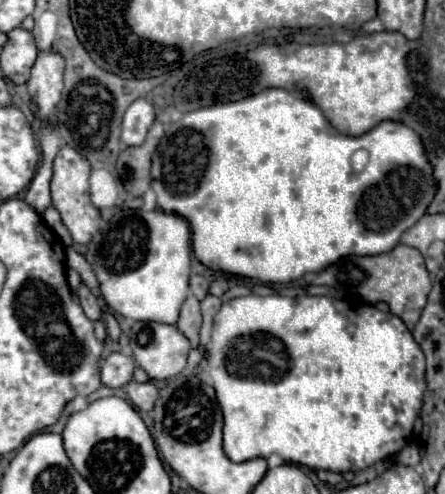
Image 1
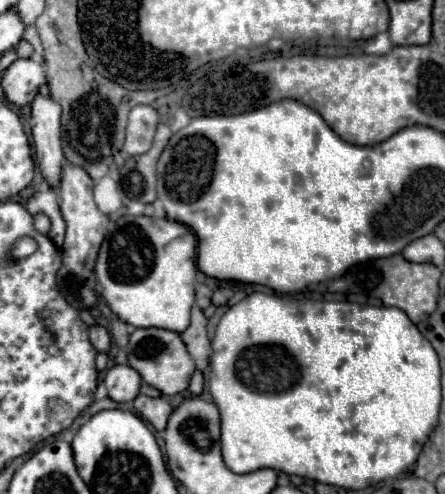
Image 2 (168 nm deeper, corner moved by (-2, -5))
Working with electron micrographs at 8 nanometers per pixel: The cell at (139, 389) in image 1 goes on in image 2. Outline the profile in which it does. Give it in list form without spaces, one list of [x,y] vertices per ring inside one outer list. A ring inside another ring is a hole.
[[[137,396],[135,398],[135,410],[153,424],[155,430],[165,430],[165,424],[169,420],[169,412],[173,412],[173,406],[165,398],[149,398],[149,396]]]

